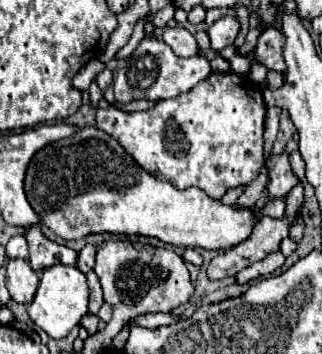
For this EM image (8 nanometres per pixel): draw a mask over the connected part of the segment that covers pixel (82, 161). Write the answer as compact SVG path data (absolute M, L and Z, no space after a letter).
M95 126L77 128L73 136L63 138L59 142L43 146L29 162L25 174L25 194L31 208L37 212L41 224L53 230L63 240L81 240L87 234L125 234L125 236L151 236L161 240L163 244L171 246L189 246L189 248L205 248L205 250L219 250L219 248L233 248L243 242L253 224L263 216L283 218L285 214L285 198L265 202L265 208L255 216L251 210L239 210L235 206L225 206L217 200L211 200L199 188L179 190L165 180L159 180L145 172L121 146L115 138L105 134Z

